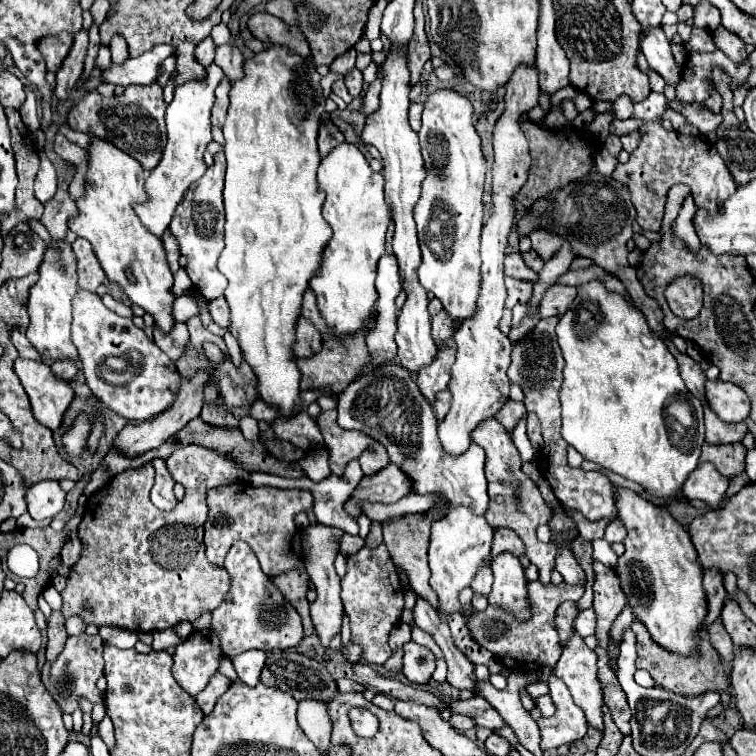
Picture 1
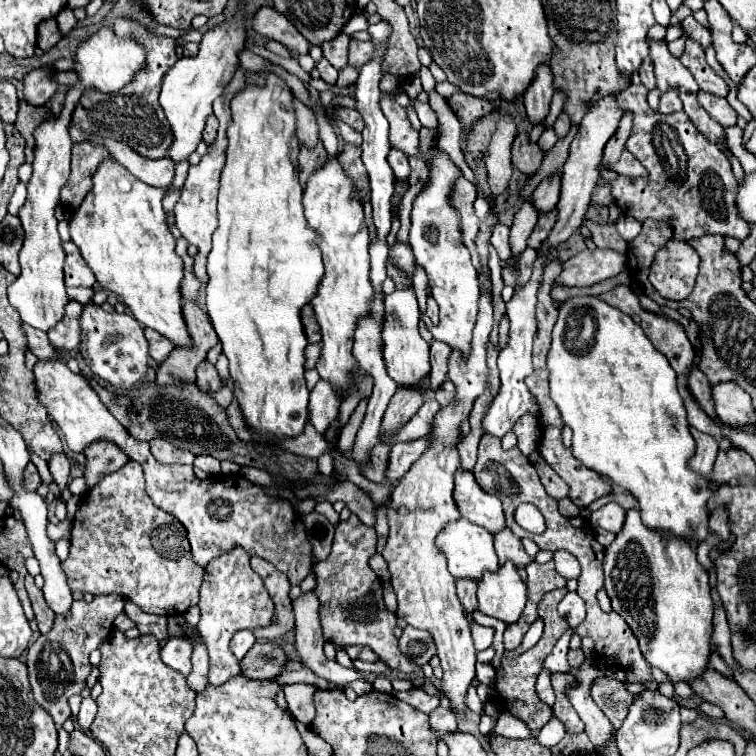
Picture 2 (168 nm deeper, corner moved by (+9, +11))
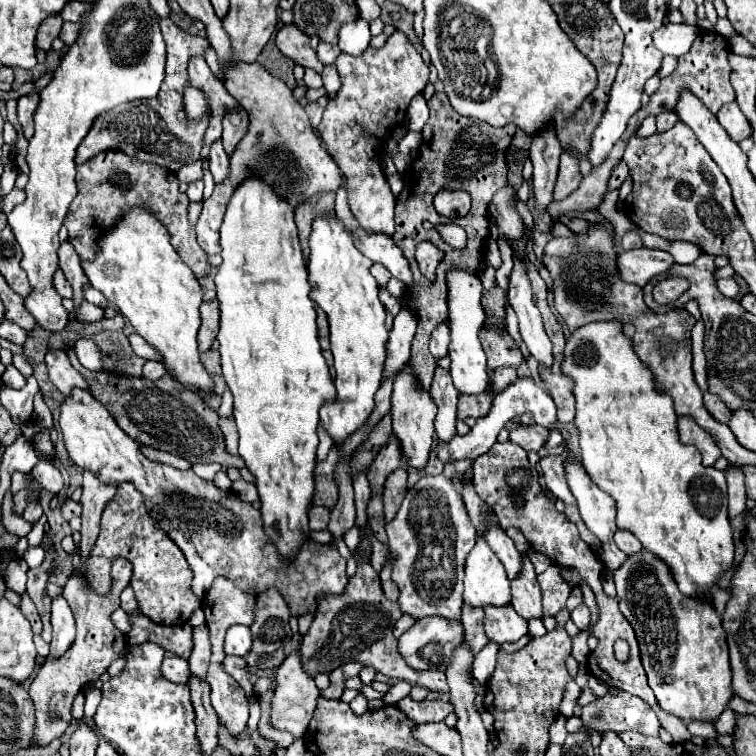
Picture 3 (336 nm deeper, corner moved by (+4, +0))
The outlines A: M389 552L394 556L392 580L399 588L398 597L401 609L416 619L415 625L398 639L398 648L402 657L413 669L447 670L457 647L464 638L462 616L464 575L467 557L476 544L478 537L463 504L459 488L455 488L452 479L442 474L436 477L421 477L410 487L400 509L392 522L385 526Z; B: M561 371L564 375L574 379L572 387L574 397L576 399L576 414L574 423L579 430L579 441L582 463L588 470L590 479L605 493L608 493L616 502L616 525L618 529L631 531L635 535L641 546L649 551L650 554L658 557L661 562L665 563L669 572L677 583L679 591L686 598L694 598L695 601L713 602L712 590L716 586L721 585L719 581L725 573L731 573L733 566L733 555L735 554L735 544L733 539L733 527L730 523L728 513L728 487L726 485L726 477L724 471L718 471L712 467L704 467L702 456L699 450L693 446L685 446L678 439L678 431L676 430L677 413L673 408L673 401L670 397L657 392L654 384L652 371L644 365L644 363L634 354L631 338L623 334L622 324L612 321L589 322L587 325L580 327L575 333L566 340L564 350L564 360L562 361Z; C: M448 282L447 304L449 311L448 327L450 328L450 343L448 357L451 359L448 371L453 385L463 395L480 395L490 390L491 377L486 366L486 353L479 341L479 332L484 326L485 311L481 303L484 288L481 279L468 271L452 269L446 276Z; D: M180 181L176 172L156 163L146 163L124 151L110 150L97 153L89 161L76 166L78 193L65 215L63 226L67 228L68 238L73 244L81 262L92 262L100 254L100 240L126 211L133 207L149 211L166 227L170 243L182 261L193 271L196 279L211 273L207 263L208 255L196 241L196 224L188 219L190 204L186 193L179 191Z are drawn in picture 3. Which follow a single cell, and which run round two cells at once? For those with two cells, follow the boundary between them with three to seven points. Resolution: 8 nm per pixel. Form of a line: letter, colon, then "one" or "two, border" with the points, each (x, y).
A: two, border (416, 620), (422, 616), (434, 614), (459, 620)
B: one
C: one
D: one

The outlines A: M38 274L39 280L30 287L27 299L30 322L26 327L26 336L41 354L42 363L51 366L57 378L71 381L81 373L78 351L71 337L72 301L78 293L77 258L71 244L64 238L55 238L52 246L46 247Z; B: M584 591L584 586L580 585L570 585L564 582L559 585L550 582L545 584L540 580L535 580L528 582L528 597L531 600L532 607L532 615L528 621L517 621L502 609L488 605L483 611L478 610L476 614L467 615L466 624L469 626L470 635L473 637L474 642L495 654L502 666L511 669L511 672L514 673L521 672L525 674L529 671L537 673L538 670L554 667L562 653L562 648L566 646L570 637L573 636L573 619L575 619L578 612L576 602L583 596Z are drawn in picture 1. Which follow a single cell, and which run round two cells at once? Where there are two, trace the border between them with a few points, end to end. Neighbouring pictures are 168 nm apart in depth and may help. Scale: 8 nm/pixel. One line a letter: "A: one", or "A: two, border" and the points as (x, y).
A: two, border (50, 365), (60, 359), (71, 360), (78, 365)
B: two, border (575, 602), (573, 600), (565, 600), (554, 610), (553, 626), (558, 635), (561, 648)

